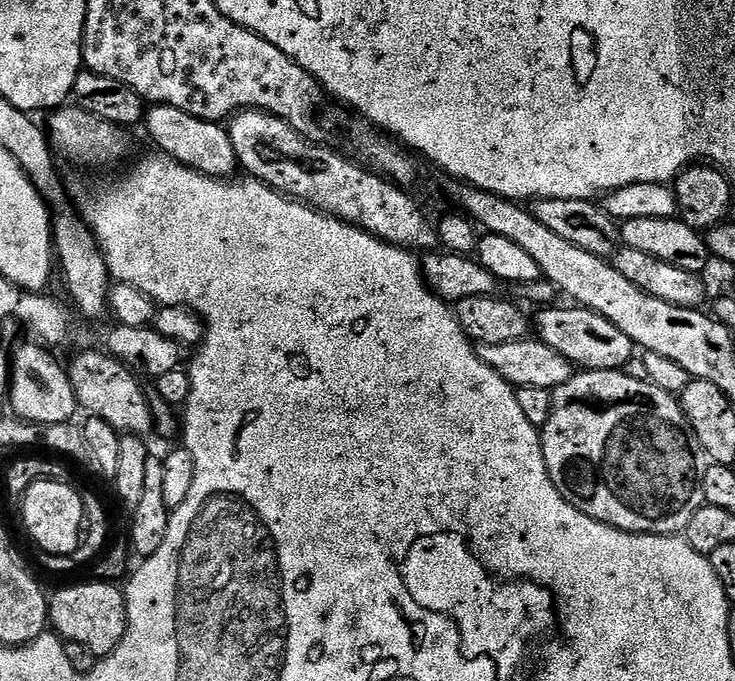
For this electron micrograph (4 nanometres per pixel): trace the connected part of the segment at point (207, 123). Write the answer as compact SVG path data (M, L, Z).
M168 104L152 106L146 112L148 136L161 148L165 157L171 158L186 168L201 172L204 176L217 178L231 177L232 171L237 171L238 159L232 145L232 138L227 127L221 126L215 120L194 118Z

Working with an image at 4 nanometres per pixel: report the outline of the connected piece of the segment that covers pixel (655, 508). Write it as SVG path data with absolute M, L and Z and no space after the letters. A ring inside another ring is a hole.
M587 370L577 371L562 386L551 389L552 405L548 408L548 421L540 432L540 445L544 461L548 467L548 473L556 488L564 494L566 502L573 504L579 512L594 518L603 524L609 524L611 528L621 528L623 532L634 532L645 536L670 536L683 533L684 527L694 518L696 511L703 506L704 495L702 494L702 478L704 471L708 469L709 458L700 448L698 438L692 433L688 419L684 417L684 409L681 408L679 399L671 396L664 388L656 384L647 384L636 376L627 376L627 371L618 372L589 372Z

